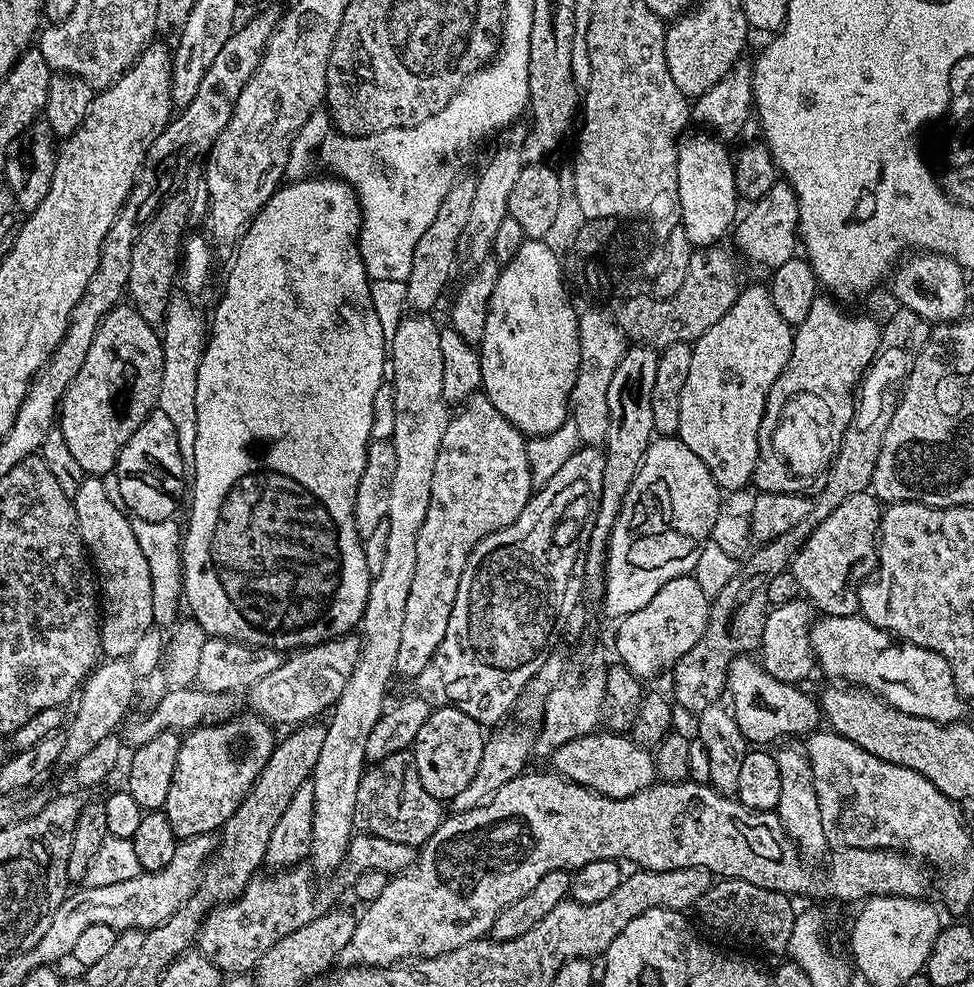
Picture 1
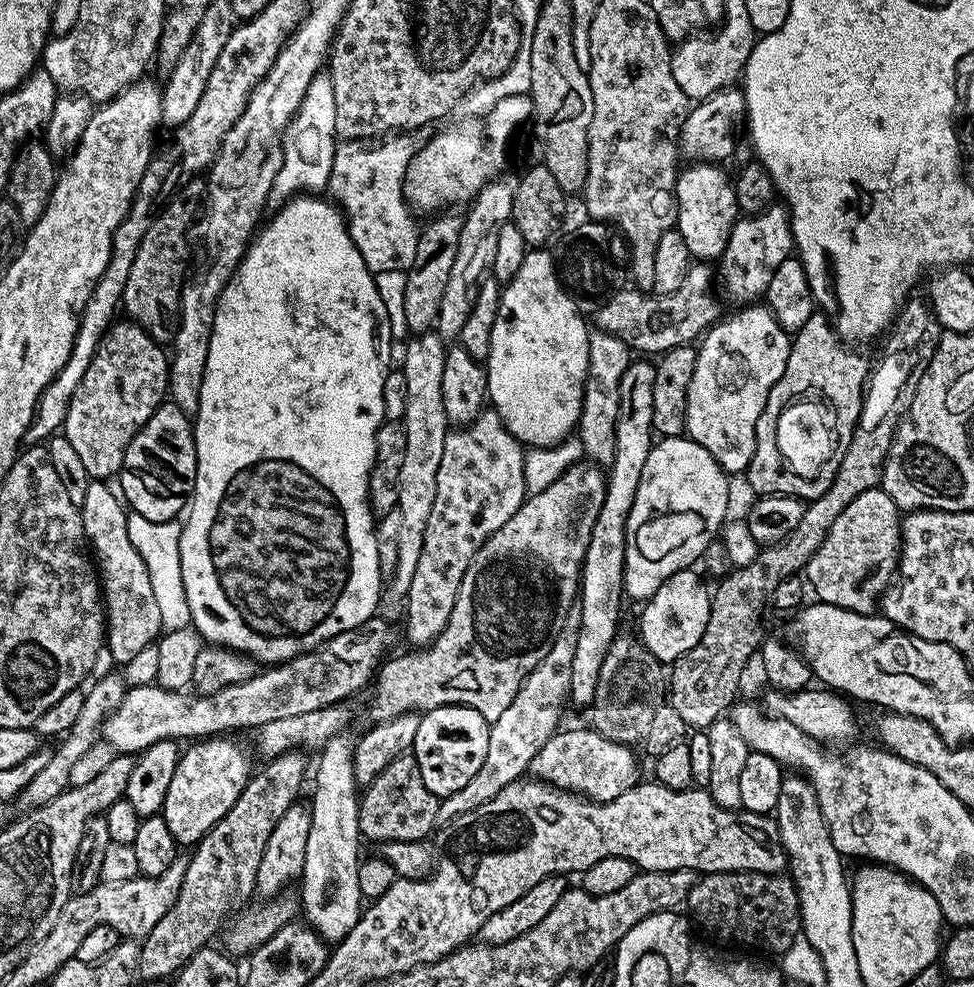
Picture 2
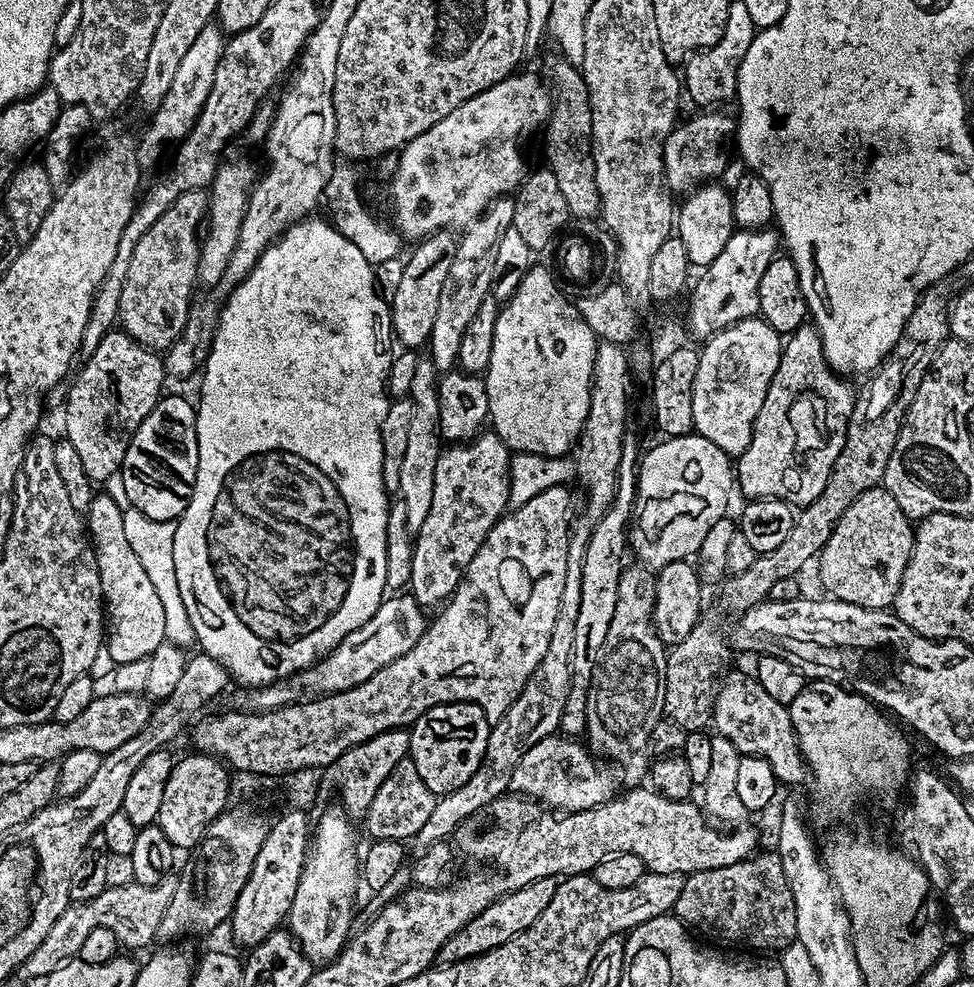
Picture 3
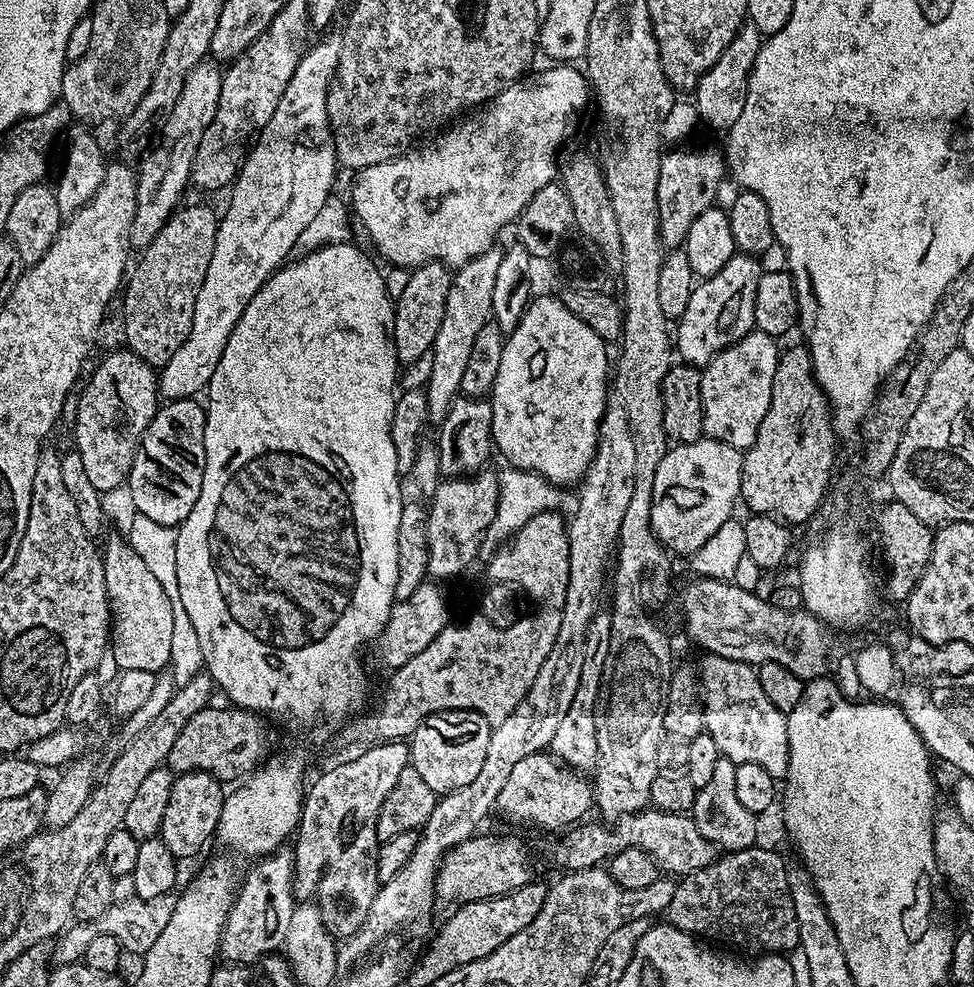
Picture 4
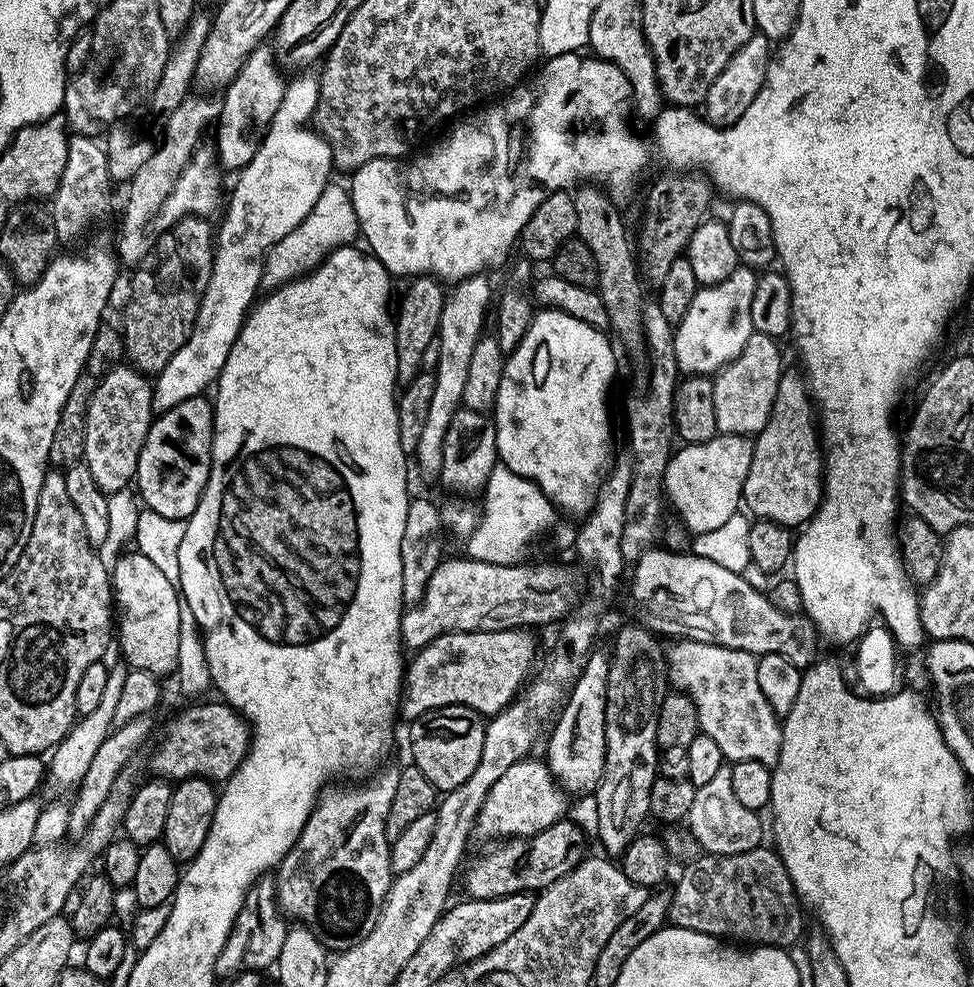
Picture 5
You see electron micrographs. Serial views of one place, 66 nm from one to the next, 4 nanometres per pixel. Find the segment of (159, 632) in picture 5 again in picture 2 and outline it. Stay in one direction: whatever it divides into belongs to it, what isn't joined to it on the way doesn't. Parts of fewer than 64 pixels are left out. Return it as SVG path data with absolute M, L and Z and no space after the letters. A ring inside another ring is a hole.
M93 479L86 486L86 498L82 498L80 517L84 527L84 539L90 545L98 579L102 589L102 603L106 613L106 652L120 666L125 666L146 647L155 645L162 632L162 614L158 614L158 601L154 599L154 586L150 586L150 574L142 554L134 550L130 542L130 530L126 530L128 512L120 504L105 481Z

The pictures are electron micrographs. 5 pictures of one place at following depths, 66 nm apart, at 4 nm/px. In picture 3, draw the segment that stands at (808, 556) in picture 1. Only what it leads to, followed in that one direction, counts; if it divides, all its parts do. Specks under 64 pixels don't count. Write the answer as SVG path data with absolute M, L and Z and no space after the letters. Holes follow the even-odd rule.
M877 486L866 490L842 514L834 534L820 552L820 584L831 599L873 610L891 609L915 545L913 521L894 502L888 489Z

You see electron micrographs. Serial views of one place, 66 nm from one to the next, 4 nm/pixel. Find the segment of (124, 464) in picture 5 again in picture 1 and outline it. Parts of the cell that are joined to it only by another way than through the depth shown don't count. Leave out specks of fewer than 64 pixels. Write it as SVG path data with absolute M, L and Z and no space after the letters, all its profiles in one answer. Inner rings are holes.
M121 302L117 304L116 308L110 310L110 314L106 314L106 318L98 326L98 334L94 334L94 343L90 345L90 354L86 354L86 362L82 362L82 370L78 370L78 378L74 378L74 382L70 382L70 390L66 390L58 413L58 430L70 445L70 451L74 453L74 459L78 461L78 466L82 466L82 470L88 476L102 477L115 469L118 454L122 450L122 446L126 446L126 442L130 442L130 434L134 434L134 430L138 430L138 426L142 426L144 419L157 407L162 370L163 342L161 333L153 325L148 324L146 318L142 318L142 314L138 314L138 310L133 308L131 303Z

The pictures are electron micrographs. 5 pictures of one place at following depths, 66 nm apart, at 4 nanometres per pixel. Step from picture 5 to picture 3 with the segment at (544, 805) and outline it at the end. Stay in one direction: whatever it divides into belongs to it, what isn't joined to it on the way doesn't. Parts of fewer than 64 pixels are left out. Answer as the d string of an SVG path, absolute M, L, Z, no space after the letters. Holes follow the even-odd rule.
M563 734L542 738L542 742L530 746L530 750L524 752L510 778L509 789L564 814L607 804L617 795L616 780L606 769L600 768L601 761L580 743L579 739L569 738Z

